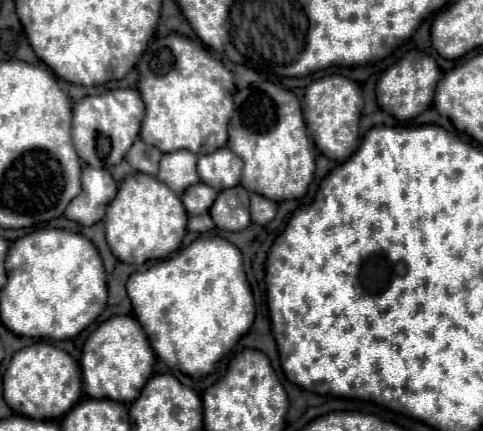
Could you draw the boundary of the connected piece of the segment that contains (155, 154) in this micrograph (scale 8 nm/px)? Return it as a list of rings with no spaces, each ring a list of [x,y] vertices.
[[[135,140],[135,144],[131,146],[131,150],[127,152],[125,160],[131,164],[133,170],[137,172],[145,172],[145,174],[157,174],[157,168],[159,168],[159,158],[161,158],[161,152],[155,148],[155,146],[149,146],[145,144],[143,140]]]

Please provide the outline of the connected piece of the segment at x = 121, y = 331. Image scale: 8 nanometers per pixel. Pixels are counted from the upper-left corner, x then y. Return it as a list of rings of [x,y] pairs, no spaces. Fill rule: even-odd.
[[[113,316],[105,320],[83,346],[81,368],[85,392],[91,398],[111,398],[131,404],[153,374],[153,364],[155,352],[151,350],[139,322],[133,316]]]

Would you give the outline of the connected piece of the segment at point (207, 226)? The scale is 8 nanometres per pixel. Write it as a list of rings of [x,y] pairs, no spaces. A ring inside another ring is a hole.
[[[209,214],[191,216],[189,222],[187,222],[187,230],[193,230],[193,232],[209,232],[213,228],[215,228],[215,224],[211,222],[211,216]]]

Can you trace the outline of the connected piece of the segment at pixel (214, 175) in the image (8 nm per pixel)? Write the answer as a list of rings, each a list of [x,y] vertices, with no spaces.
[[[227,146],[211,154],[199,156],[199,162],[197,162],[199,178],[211,188],[215,188],[217,192],[237,186],[241,168],[243,168],[243,160],[237,154],[233,154]]]

